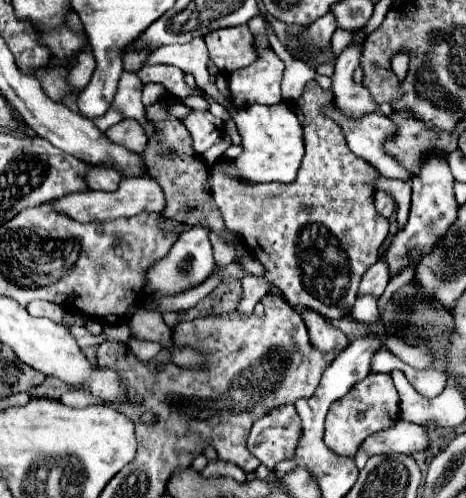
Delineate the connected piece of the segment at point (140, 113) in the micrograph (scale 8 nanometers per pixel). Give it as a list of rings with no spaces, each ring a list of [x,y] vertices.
[[[122,72],[118,92],[112,100],[112,110],[122,112],[124,120],[132,118],[134,122],[140,122],[144,126],[144,132],[148,134],[148,138],[152,138],[152,122],[148,122],[148,118],[144,118],[144,104],[140,100],[142,88],[142,81],[134,72]]]

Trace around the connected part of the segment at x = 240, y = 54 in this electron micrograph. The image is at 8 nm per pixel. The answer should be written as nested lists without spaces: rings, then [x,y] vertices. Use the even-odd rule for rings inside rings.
[[[234,26],[224,30],[214,30],[206,38],[210,60],[218,66],[222,74],[244,68],[256,58],[254,42],[248,26]]]

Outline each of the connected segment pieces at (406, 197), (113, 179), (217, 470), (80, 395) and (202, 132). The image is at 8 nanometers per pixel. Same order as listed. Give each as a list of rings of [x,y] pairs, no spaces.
[[[380,176],[380,178],[376,178],[376,182],[372,182],[372,186],[376,186],[376,190],[392,196],[392,200],[396,202],[396,208],[398,208],[398,226],[402,228],[408,218],[408,210],[410,210],[410,184]]]
[[[96,168],[86,174],[86,182],[90,184],[90,190],[104,190],[104,192],[114,192],[120,184],[122,174],[116,170],[106,170],[106,168]]]
[[[218,458],[212,460],[212,462],[208,462],[208,466],[202,470],[202,476],[206,476],[206,478],[212,478],[212,476],[232,476],[238,482],[246,480],[244,472],[240,470],[240,466],[224,462],[224,460],[218,460]]]
[[[72,388],[72,390],[68,390],[68,392],[64,392],[64,394],[60,396],[60,402],[68,404],[68,406],[74,406],[74,408],[82,408],[82,406],[94,404],[94,398],[92,398],[92,394],[88,394],[86,390]]]
[[[192,110],[182,122],[188,128],[192,136],[192,148],[198,154],[206,152],[218,140],[218,136],[224,134],[224,122],[218,122],[218,118],[208,110]]]

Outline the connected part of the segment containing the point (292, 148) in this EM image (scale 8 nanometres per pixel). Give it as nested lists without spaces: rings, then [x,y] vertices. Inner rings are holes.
[[[284,104],[274,106],[250,106],[234,114],[234,122],[242,134],[244,152],[236,158],[228,174],[244,178],[248,182],[292,182],[304,156],[304,130],[296,114]]]

